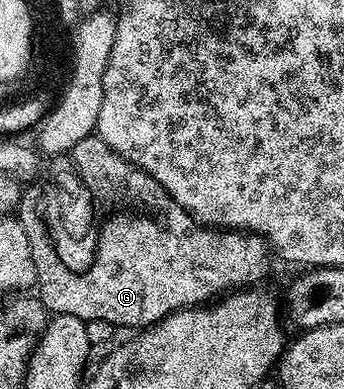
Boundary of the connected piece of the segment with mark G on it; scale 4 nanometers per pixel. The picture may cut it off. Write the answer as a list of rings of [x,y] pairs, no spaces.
[[[97,135],[80,139],[77,159],[95,198],[102,205],[110,205],[114,212],[107,215],[106,222],[101,222],[94,261],[89,269],[78,272],[65,265],[62,256],[57,253],[55,238],[50,238],[30,195],[23,196],[16,210],[17,219],[28,234],[28,243],[32,247],[32,263],[36,263],[36,296],[51,314],[60,317],[72,315],[85,322],[102,321],[115,327],[127,325],[130,331],[138,331],[163,321],[169,313],[178,309],[205,306],[227,291],[245,291],[265,279],[270,269],[272,247],[264,237],[246,236],[238,231],[215,231],[195,221],[188,211],[171,199],[160,183],[156,183],[156,179],[131,161],[124,160]]]

